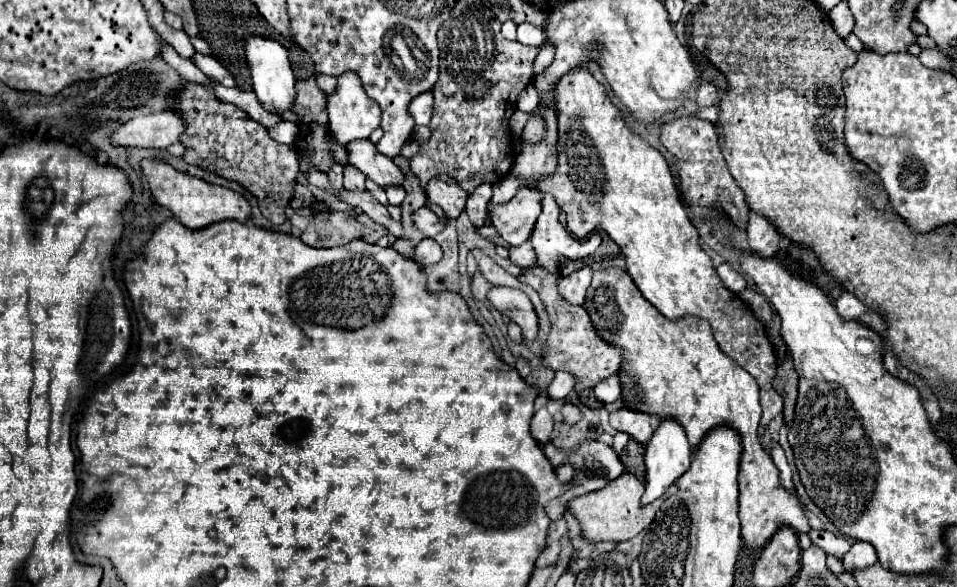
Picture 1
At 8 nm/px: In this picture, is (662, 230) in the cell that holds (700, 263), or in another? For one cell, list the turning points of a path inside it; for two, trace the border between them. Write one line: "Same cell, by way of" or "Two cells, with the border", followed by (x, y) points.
Same cell, by way of (669, 251)

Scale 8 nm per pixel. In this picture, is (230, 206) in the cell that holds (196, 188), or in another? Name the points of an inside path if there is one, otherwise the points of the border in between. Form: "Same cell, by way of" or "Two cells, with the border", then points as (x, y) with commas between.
Same cell, by way of (224, 209)

